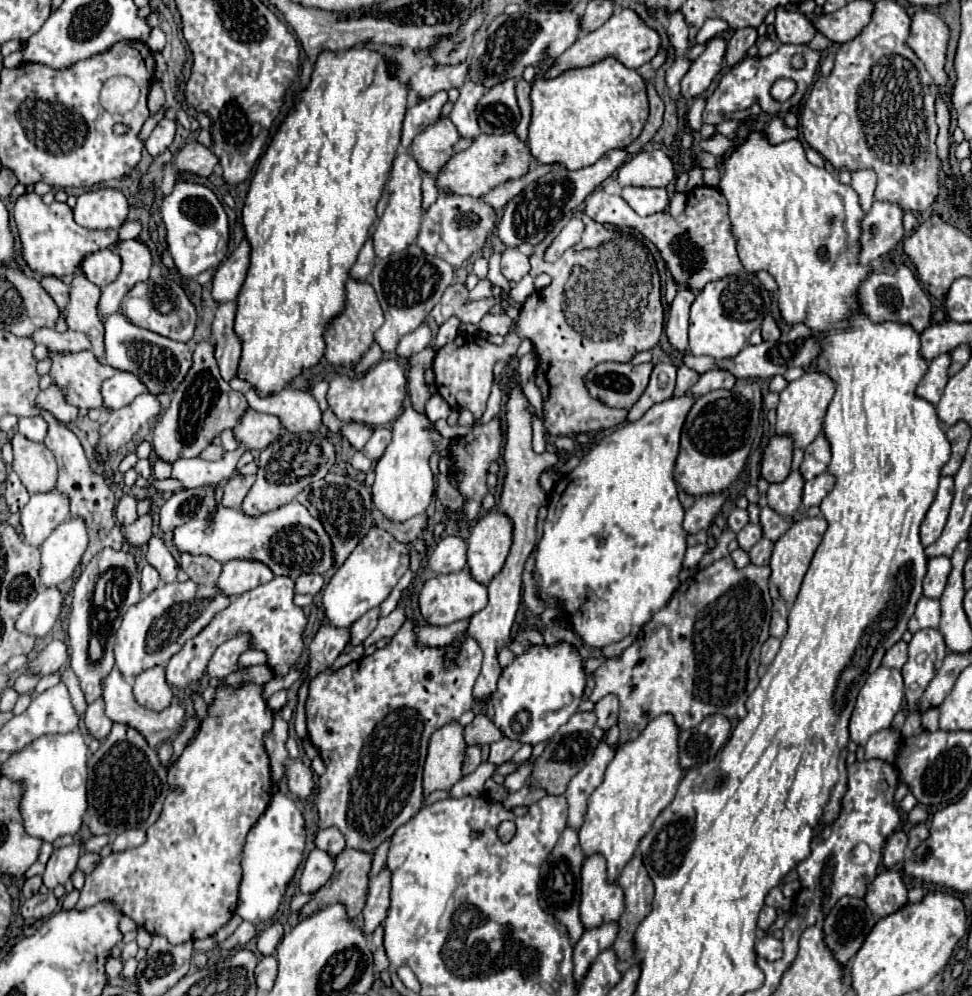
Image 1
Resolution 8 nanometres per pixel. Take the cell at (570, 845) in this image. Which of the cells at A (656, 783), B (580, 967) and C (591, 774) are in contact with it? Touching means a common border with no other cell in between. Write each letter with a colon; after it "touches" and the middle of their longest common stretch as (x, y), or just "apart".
A: touches (580, 845)
B: touches (579, 938)
C: touches (572, 828)

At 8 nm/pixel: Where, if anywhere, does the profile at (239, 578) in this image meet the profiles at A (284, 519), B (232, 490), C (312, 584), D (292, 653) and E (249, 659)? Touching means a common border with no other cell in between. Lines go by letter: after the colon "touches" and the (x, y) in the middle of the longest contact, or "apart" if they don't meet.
A: touches (252, 560)
B: apart
C: apart
D: touches (254, 587)
E: apart

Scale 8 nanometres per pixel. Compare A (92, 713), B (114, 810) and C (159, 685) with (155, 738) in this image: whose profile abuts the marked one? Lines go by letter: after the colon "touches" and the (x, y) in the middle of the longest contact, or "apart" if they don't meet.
A: touches (105, 711)
B: touches (138, 732)
C: touches (146, 705)

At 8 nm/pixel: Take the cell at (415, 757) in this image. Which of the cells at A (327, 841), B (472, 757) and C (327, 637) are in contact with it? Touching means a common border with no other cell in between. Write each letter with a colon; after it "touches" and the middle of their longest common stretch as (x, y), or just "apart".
A: touches (339, 831)
B: apart
C: touches (317, 673)

